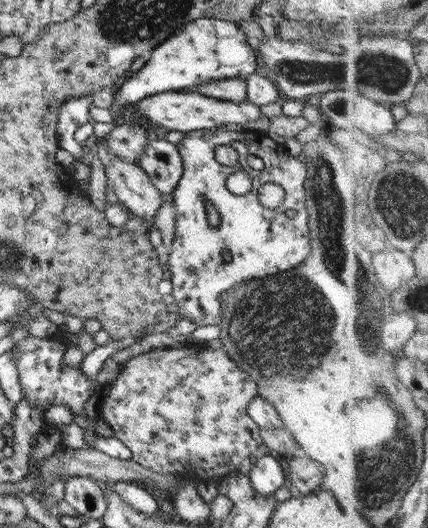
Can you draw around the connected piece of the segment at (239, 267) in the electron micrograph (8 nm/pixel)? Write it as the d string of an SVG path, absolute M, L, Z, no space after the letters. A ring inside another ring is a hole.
M220 128L213 131L194 130L184 134L184 138L175 145L180 161L182 161L182 176L172 189L172 201L175 212L175 227L172 236L170 253L168 253L167 269L170 271L171 295L174 302L179 306L176 312L177 319L188 318L197 326L219 325L221 321L221 304L217 299L222 292L231 286L241 285L241 282L248 282L255 278L275 275L281 270L290 270L296 264L300 264L308 252L308 226L306 226L306 210L304 210L304 189L303 183L306 175L304 164L288 155L282 143L272 141L265 133L256 132L229 132ZM217 146L230 146L238 154L237 162L232 167L221 166L214 159L214 149ZM246 156L255 156L262 161L262 170L252 170L246 164ZM237 171L244 171L250 178L250 190L244 195L234 195L224 186L226 178ZM264 183L279 184L284 195L284 210L282 227L270 228L270 218L274 210L262 208L257 199L259 186ZM286 210L292 210L294 216L288 218ZM270 231L286 231L288 240L282 244L274 244L270 238Z

